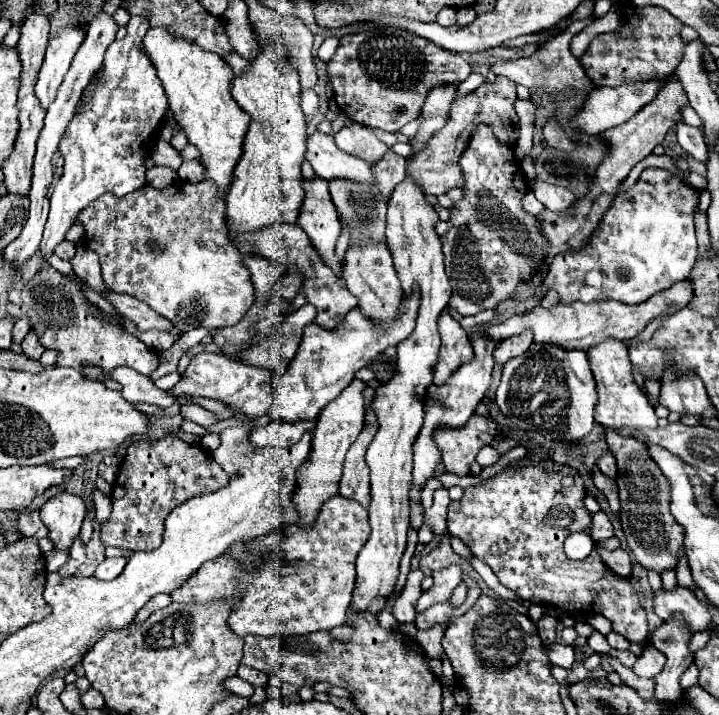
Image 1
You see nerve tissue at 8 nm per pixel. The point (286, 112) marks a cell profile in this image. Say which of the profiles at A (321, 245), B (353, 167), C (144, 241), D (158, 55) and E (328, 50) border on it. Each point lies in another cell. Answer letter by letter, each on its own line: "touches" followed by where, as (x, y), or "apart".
A: touches (303, 200)
B: touches (306, 147)
C: touches (225, 222)
D: touches (243, 136)
E: apart

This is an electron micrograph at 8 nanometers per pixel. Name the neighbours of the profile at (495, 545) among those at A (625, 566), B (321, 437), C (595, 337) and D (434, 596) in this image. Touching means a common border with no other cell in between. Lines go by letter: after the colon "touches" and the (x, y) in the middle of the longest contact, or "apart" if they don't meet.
A: touches (605, 566)
B: apart
C: apart
D: apart

